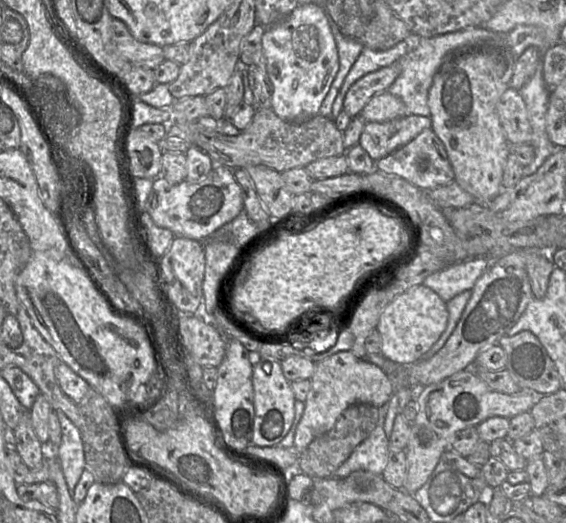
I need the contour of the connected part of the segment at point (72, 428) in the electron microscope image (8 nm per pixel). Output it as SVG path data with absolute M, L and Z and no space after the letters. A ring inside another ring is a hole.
M62 411L55 412L62 430L57 458L61 464L67 488L73 492L83 471L86 469L83 441L80 430Z

